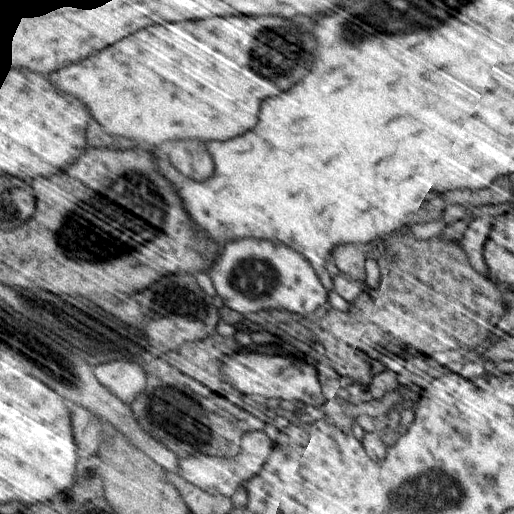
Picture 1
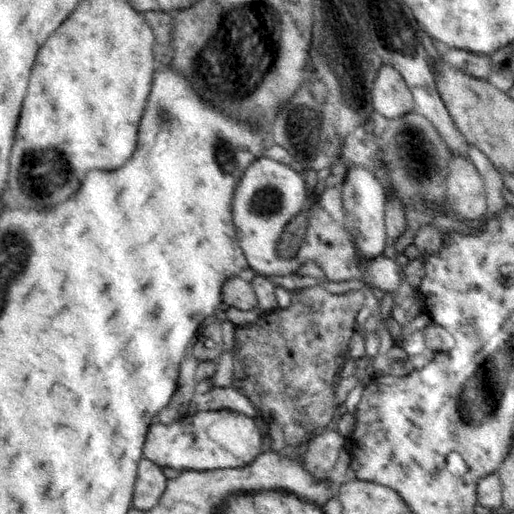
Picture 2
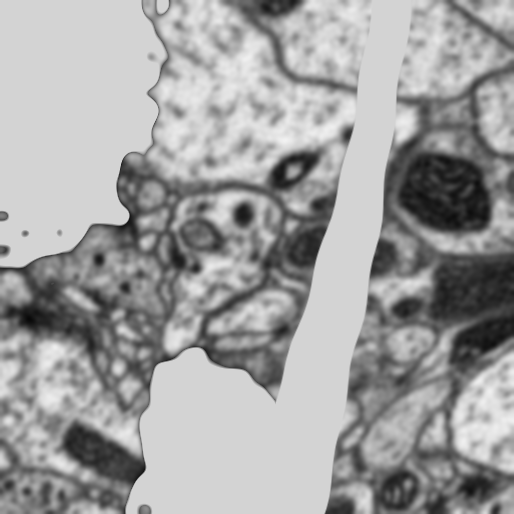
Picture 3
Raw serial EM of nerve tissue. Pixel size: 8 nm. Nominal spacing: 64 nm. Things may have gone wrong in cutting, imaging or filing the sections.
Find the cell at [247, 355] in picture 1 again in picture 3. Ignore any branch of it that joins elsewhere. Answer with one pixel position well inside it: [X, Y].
[266, 311]

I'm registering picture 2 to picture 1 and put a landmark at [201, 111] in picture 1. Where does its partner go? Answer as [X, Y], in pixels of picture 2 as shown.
[113, 119]

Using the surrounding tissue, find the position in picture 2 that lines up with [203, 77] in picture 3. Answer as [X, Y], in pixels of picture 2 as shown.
[128, 235]

